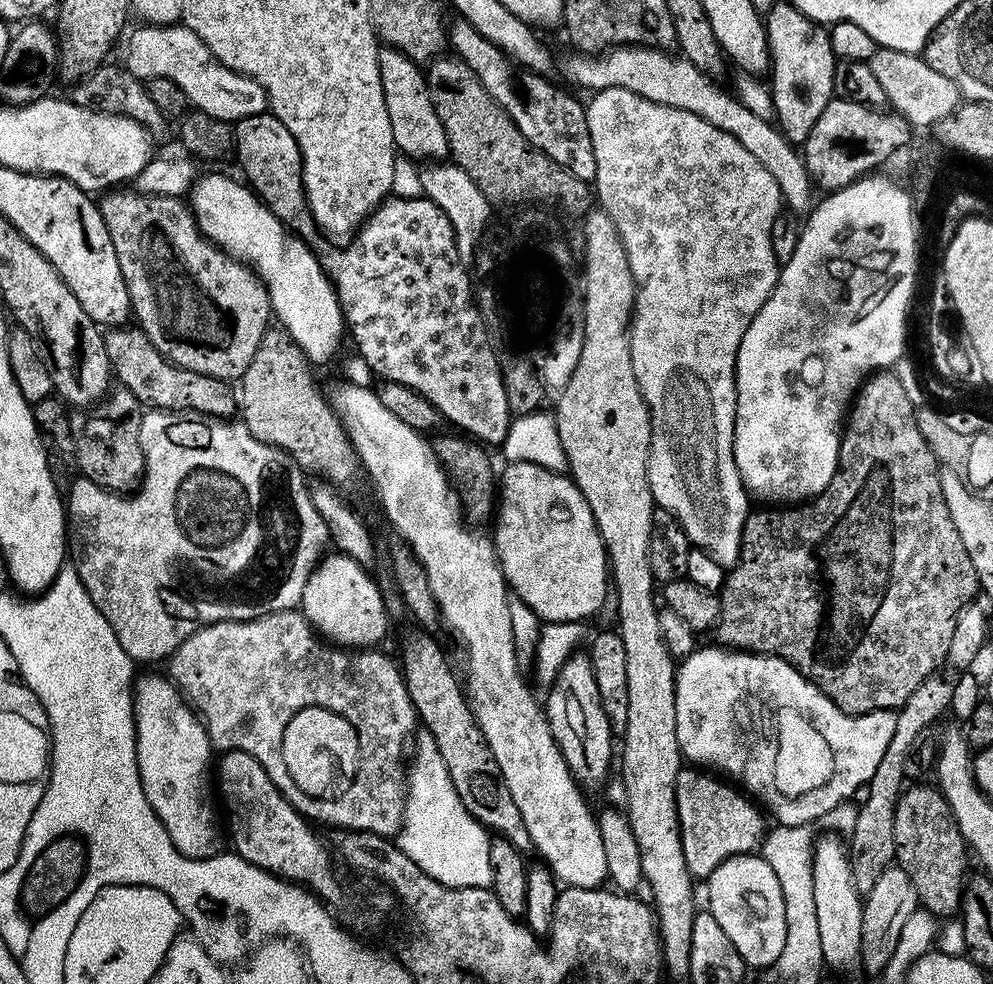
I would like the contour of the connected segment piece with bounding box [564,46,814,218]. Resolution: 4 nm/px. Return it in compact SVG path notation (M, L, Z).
M621 46L609 48L599 54L572 54L564 64L564 72L580 88L625 88L655 104L686 110L698 114L710 126L718 126L730 138L738 138L766 170L778 182L780 195L789 213L797 217L807 217L814 207L812 192L814 185L804 165L804 157L785 138L784 133L773 121L758 118L758 114L746 110L742 102L731 91L719 88L717 81L706 75L698 66L685 60L683 55L668 50L646 48L643 46Z

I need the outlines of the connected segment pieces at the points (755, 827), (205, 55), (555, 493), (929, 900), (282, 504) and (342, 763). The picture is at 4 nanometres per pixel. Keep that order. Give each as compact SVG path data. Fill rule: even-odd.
M684 766L676 779L676 813L680 823L682 854L686 858L688 873L694 878L708 877L730 858L755 853L766 835L764 820L760 817L761 809L731 783L723 784L715 780L720 778L707 774L712 775L692 766Z
M183 24L140 27L144 28L136 29L126 44L124 66L128 72L143 80L162 77L176 82L197 111L231 124L267 111L268 96L262 86L219 62L188 27Z
M508 462L503 465L504 473L501 471L498 476L498 503L494 508L494 521L496 520L496 557L500 559L500 569L504 572L504 583L508 585L511 595L522 598L530 610L540 617L541 621L549 624L574 624L584 622L587 616L592 616L604 604L604 599L610 596L610 561L608 549L604 546L604 540L600 537L600 531L596 525L594 514L586 502L584 495L578 490L578 486L567 475L552 472L549 468L543 468L537 464L522 462Z
M920 782L915 786L905 787L896 804L894 810L895 863L910 874L910 882L914 882L916 898L922 905L923 911L930 912L937 918L952 918L959 913L960 903L964 897L966 877L970 872L968 869L969 853L966 851L962 830L946 798L935 787L927 788L926 785L927 783Z
M171 410L145 411L140 423L140 441L144 451L144 479L139 489L131 494L108 492L87 478L73 479L66 493L66 548L70 553L71 567L75 568L86 594L98 606L102 618L110 622L110 630L118 638L122 650L134 662L140 660L167 661L173 652L200 628L227 620L257 620L266 614L286 612L300 604L306 582L325 555L329 543L326 522L314 510L308 493L310 484L306 473L280 448L258 442L243 422L232 418L203 416L200 412L173 412Z
M304 707L283 731L282 754L294 782L300 780L300 774L310 774L310 778L328 778L326 789L331 791L340 780L341 785L346 786L356 778L360 762L358 734L349 720L336 711L324 707Z

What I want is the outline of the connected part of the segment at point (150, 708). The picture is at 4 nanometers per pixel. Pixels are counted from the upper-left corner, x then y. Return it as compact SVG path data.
M167 675L161 676L144 676L135 681L134 691L132 693L132 717L136 723L136 761L138 762L138 774L140 775L140 785L146 794L146 802L150 802L150 806L154 810L156 819L162 822L162 826L166 826L166 834L170 834L170 842L174 842L174 846L183 856L188 856L191 860L205 860L211 856L217 855L221 851L220 848L220 832L222 836L222 828L216 825L216 812L218 816L218 808L212 805L212 796L214 800L214 788L208 785L208 767L213 767L214 749L212 747L212 739L208 736L208 730L204 727L203 719L197 714L196 710L181 696L179 689L169 680Z

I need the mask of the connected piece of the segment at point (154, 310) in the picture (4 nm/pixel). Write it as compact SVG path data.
M112 190L101 195L98 200L98 207L102 218L106 222L106 230L110 234L110 242L114 242L114 254L118 254L118 266L122 266L122 278L126 278L126 286L130 290L130 302L132 303L132 316L135 323L154 342L156 349L162 353L167 360L186 370L194 370L198 374L213 376L219 380L229 382L239 381L244 375L246 366L250 366L250 358L254 358L254 350L262 342L265 332L270 327L270 317L273 315L272 304L268 301L268 291L264 289L264 284L260 277L252 271L246 264L235 260L233 256L217 248L196 228L196 220L192 216L192 209L183 199L175 196L149 196L146 192L129 190Z

